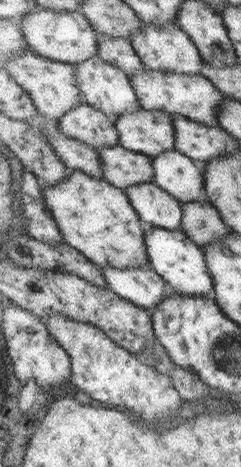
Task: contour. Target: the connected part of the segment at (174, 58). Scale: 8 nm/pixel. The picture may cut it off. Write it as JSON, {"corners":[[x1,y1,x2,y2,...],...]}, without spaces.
{"corners":[[177,21,164,24,164,26,146,23,144,29,134,34,131,41,148,68,181,74,200,74,203,70,204,58,198,44,188,32,182,29]]}

